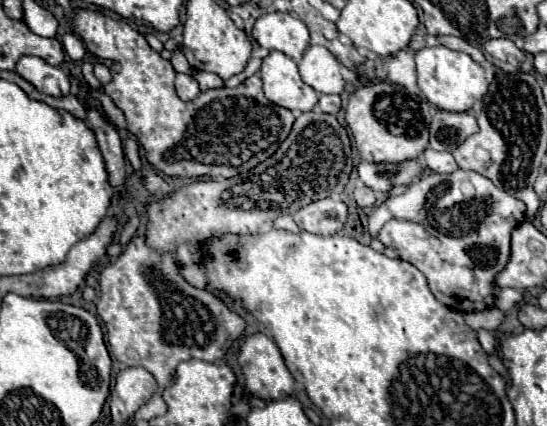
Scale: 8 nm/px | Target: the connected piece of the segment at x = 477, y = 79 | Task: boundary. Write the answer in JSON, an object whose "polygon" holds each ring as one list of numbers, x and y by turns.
{"polygon":[[443,45,423,47,415,55,415,65,417,65,419,89,439,109,469,111,475,105,475,101,483,101,483,97,487,95,489,83,485,79,485,69,477,61,473,61,467,53,453,51]]}

